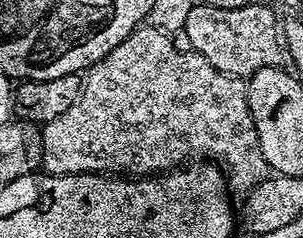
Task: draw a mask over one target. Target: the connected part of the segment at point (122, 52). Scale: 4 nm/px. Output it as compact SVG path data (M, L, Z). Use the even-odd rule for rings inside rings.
M145 23L133 30L119 47L115 47L103 59L99 59L94 65L84 70L81 82L81 94L75 103L71 103L68 111L58 115L56 119L44 122L41 125L43 135L43 159L41 169L47 173L59 175L71 175L72 173L99 173L102 175L132 175L134 178L146 175L157 175L162 171L172 171L182 163L190 159L208 159L216 163L227 174L227 185L230 190L242 189L248 191L253 189L266 177L270 176L271 170L267 159L263 159L263 151L259 147L259 135L255 131L255 123L251 119L251 111L247 107L247 95L245 94L246 82L240 77L231 77L229 74L211 67L203 55L194 52L179 51L172 43L170 34L158 29L156 26Z

